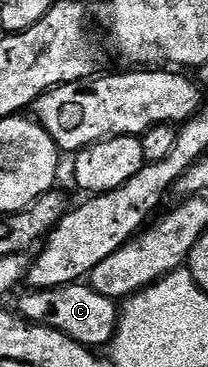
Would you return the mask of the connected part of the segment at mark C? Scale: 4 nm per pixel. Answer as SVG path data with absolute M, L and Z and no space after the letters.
M85 282L69 283L56 289L33 289L25 292L27 295L16 306L17 314L27 319L30 323L39 323L51 327L53 331L64 333L72 337L72 341L83 343L91 349L105 348L118 332L118 317L120 307L115 300L96 293Z

